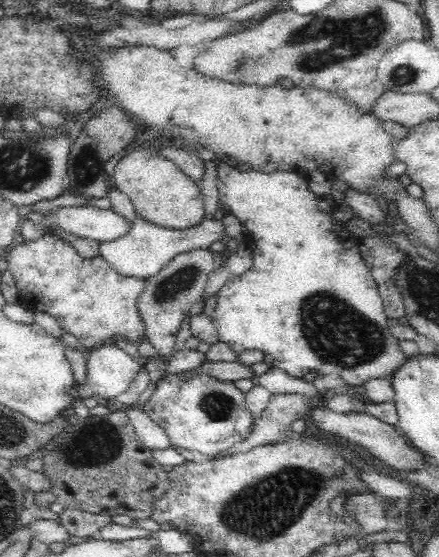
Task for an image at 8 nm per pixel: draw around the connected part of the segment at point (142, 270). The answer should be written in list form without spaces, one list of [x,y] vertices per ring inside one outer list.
[[[135,213],[132,228],[119,239],[105,241],[100,243],[100,256],[105,261],[110,262],[115,270],[127,277],[137,277],[147,279],[159,273],[173,257],[183,253],[189,253],[193,249],[209,249],[211,243],[221,240],[225,235],[221,220],[214,220],[211,217],[205,217],[199,225],[194,228],[187,228],[185,231],[174,231],[171,228],[161,228],[158,225],[148,223],[140,219]]]

